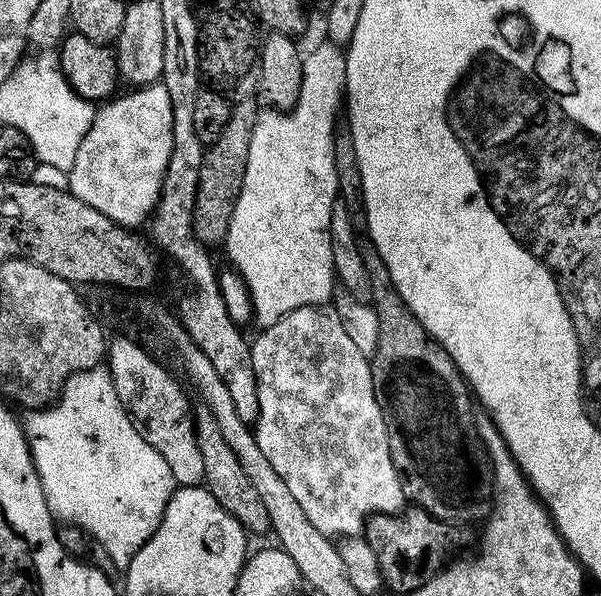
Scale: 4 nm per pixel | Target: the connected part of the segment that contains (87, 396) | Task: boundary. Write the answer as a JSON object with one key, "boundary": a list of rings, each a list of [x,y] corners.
{"boundary":[[[98,367],[72,373],[53,404],[24,415],[25,438],[50,513],[58,522],[78,525],[91,531],[91,535],[95,535],[95,539],[107,547],[107,555],[111,555],[115,564],[119,567],[129,565],[139,547],[143,547],[143,543],[147,543],[147,539],[151,539],[159,527],[175,482],[171,467],[167,467],[167,459],[163,459],[163,455],[159,455],[159,451],[155,451],[155,447],[143,439],[141,430],[134,425],[133,418],[115,391],[108,368]]]}

